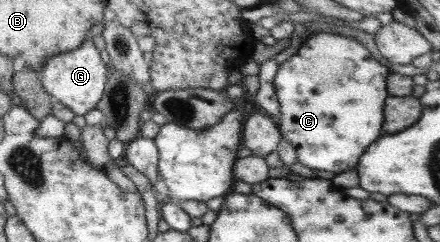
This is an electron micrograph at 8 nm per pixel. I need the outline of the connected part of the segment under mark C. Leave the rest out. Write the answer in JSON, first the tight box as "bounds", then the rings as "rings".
{"bounds":[274,32,391,174],"rings":[[[319,32],[317,36],[319,38],[307,38],[298,53],[278,64],[278,71],[274,76],[274,91],[281,115],[276,117],[276,121],[282,138],[295,147],[297,160],[301,164],[312,170],[341,174],[355,168],[367,146],[383,135],[384,106],[390,95],[386,82],[391,72],[355,39],[325,36],[323,32]]]}

